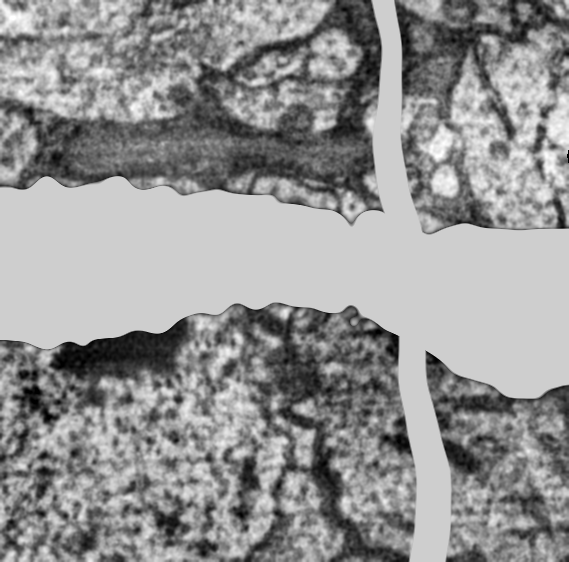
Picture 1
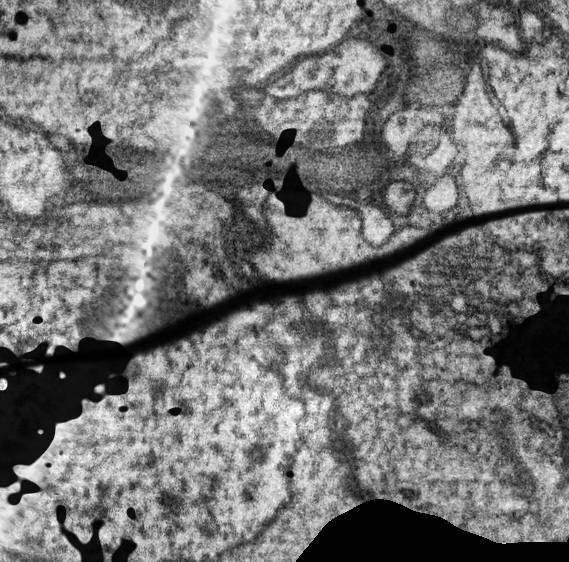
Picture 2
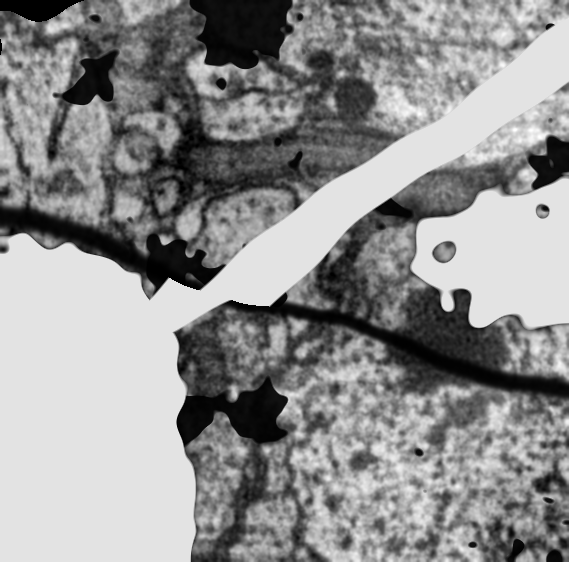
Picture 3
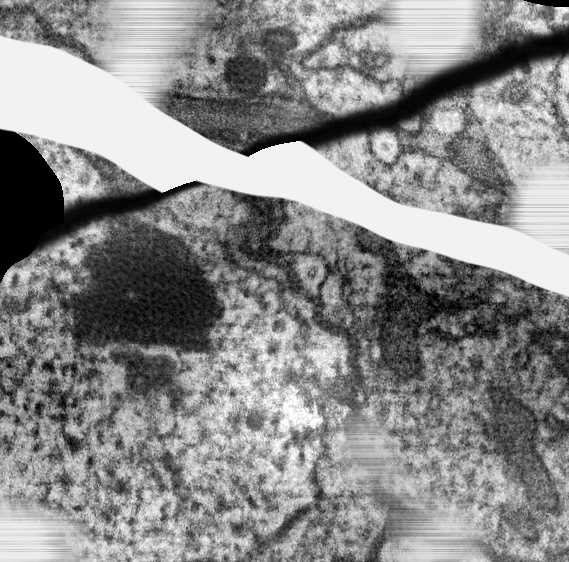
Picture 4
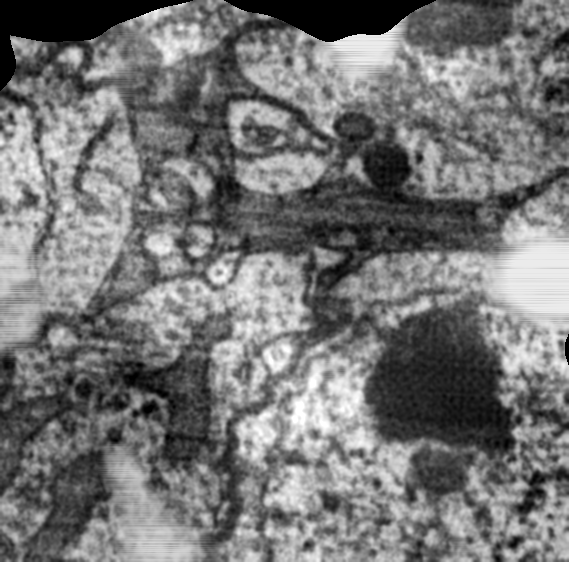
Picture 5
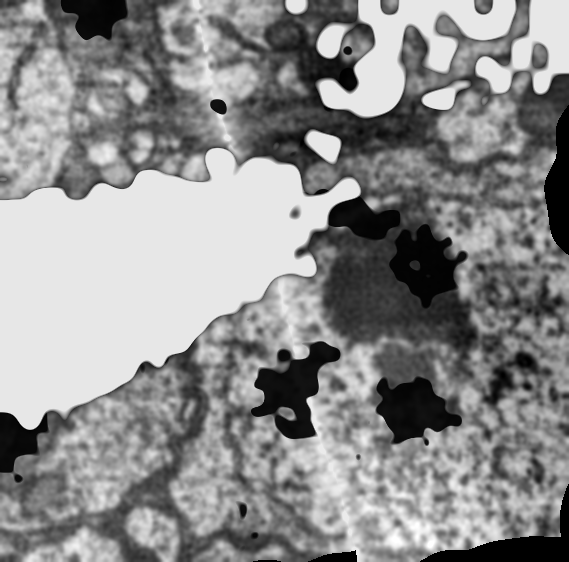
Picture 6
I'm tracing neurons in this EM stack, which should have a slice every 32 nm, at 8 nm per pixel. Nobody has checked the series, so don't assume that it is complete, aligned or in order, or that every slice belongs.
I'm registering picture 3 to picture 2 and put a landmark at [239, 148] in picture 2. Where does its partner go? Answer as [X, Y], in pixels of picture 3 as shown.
[325, 145]

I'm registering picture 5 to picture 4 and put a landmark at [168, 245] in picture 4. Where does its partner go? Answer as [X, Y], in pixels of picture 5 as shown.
[421, 325]

